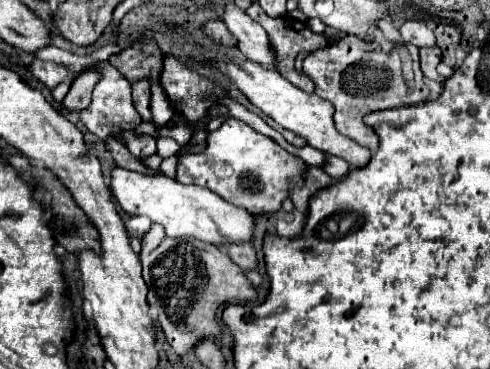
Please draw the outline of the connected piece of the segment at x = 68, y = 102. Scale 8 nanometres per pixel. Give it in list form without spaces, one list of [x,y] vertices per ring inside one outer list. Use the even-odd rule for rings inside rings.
[[[83,72],[79,76],[79,80],[73,80],[73,84],[63,100],[63,106],[71,112],[85,110],[91,104],[91,90],[97,84],[97,80],[99,80],[97,72]]]

